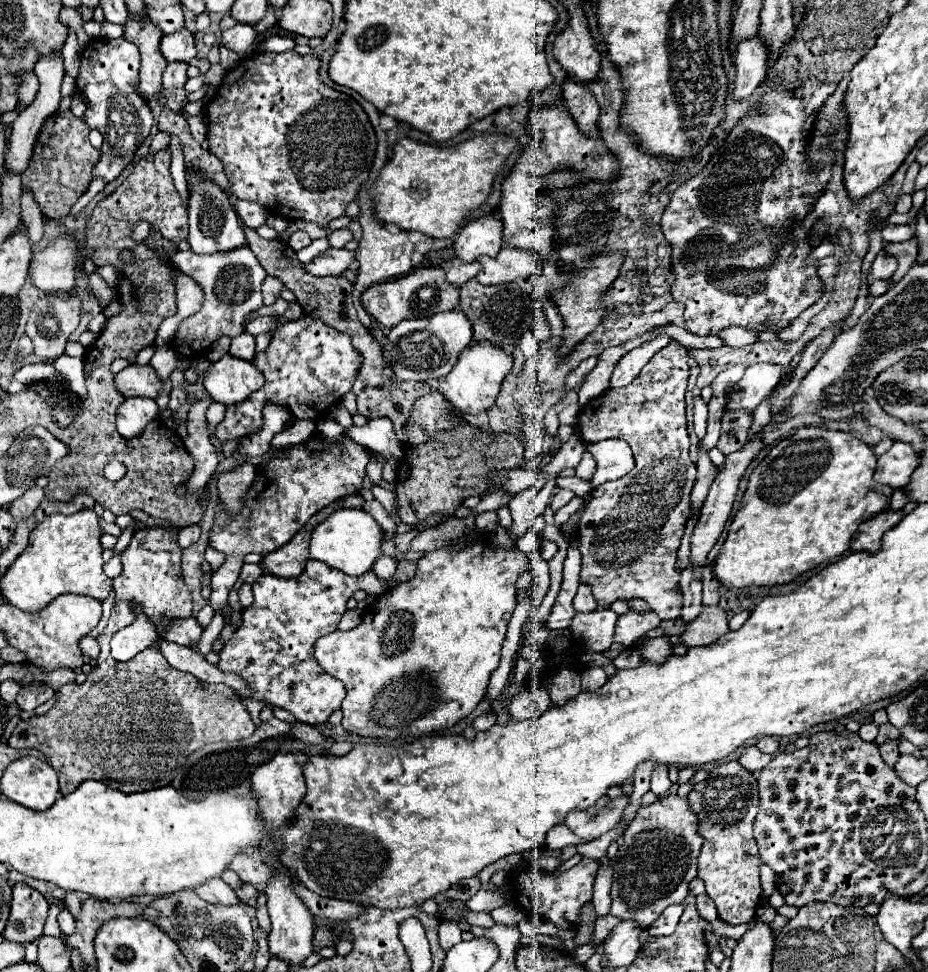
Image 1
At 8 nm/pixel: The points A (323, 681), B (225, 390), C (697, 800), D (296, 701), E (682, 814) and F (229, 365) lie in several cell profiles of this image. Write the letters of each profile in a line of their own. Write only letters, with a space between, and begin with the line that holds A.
A D
B F
C
E

